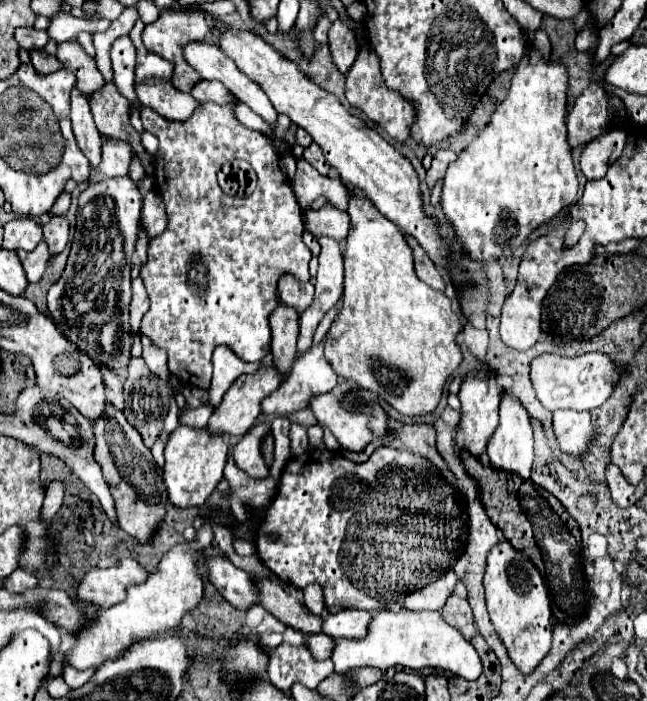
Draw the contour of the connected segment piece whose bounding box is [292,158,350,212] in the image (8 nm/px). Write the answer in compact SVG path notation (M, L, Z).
M296 158L296 176L292 180L292 190L298 196L302 208L308 208L316 198L324 196L330 206L346 212L350 190L348 184L342 182L340 174L320 176L304 158Z

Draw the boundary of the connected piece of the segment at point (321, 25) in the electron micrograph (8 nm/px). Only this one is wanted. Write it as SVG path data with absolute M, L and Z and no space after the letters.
M327 16L320 18L313 29L315 40L328 44L327 31L330 29L331 25L332 23Z

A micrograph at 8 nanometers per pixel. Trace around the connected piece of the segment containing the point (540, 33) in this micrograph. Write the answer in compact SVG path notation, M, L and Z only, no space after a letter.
M538 28L538 30L536 30L536 34L534 34L534 48L542 54L542 58L544 58L544 60L548 60L548 58L550 58L550 54L552 54L550 38L548 38L548 34L546 34L542 28Z

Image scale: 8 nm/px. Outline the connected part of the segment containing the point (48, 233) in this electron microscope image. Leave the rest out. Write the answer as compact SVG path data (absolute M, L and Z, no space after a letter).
M50 216L44 224L44 240L52 254L58 254L68 244L68 220L66 216Z

